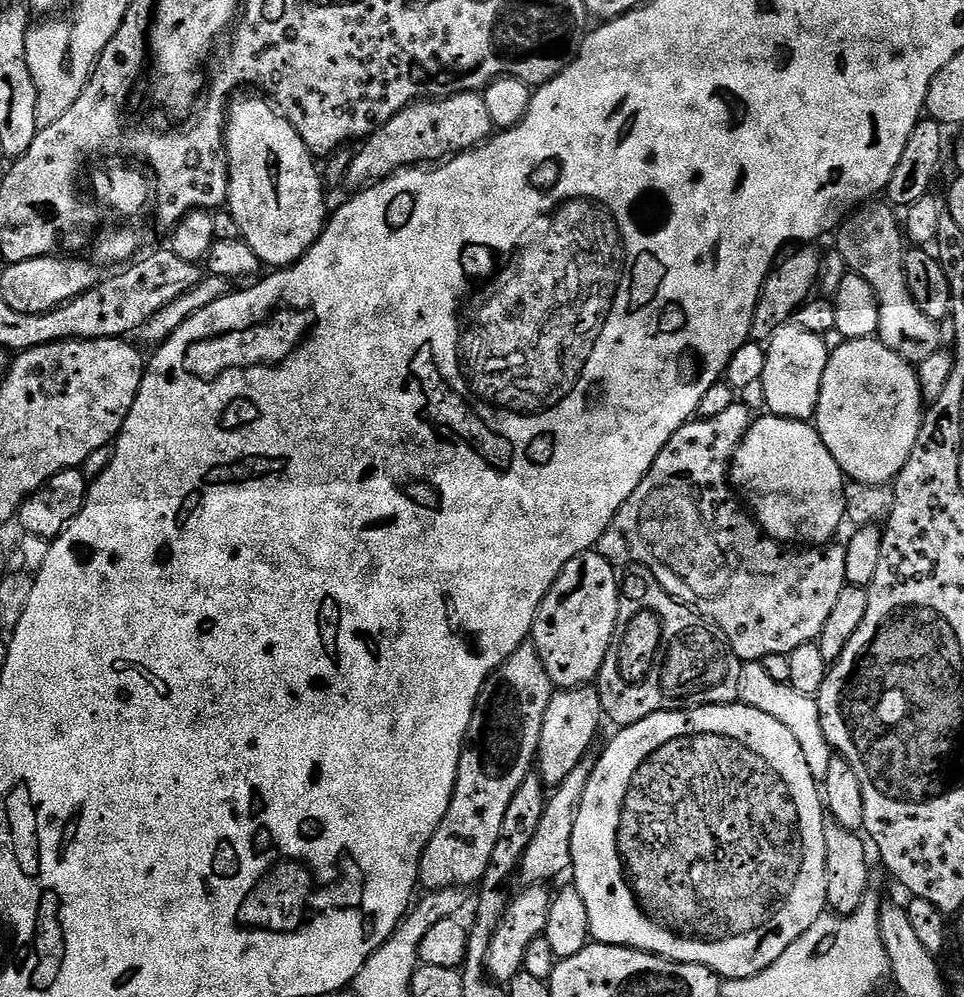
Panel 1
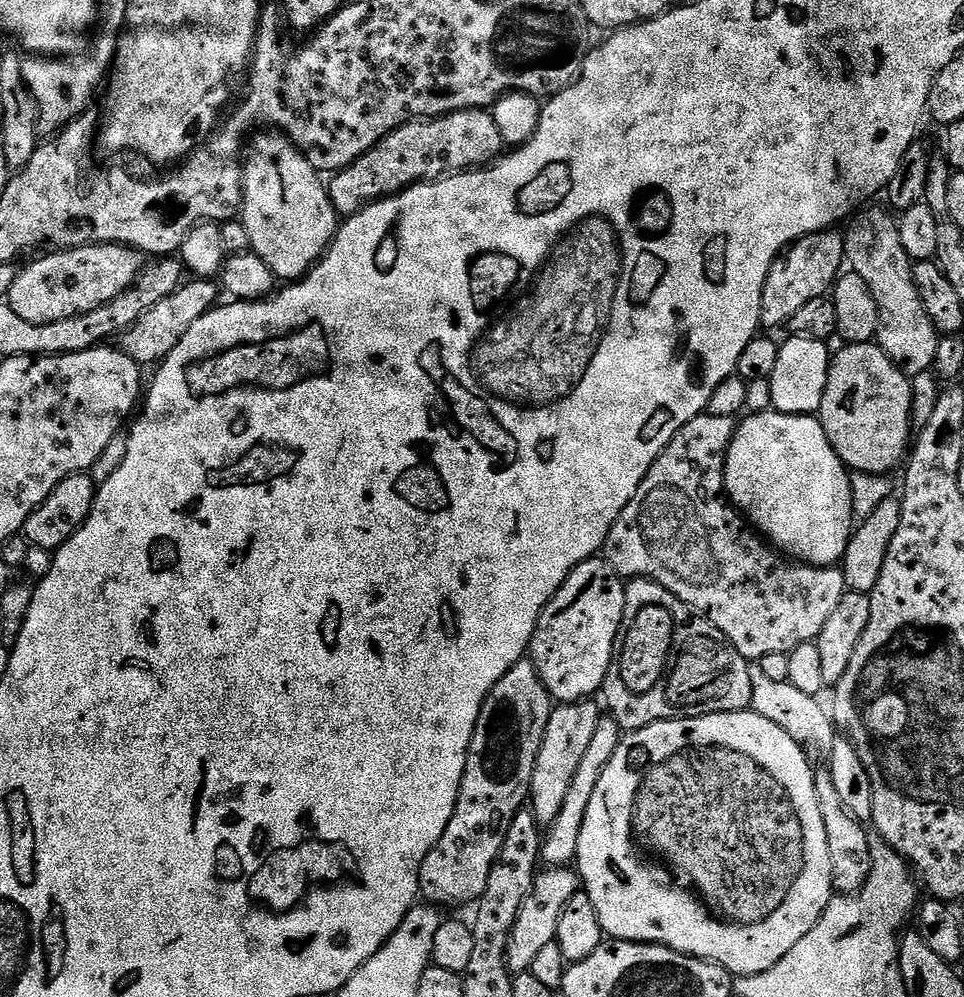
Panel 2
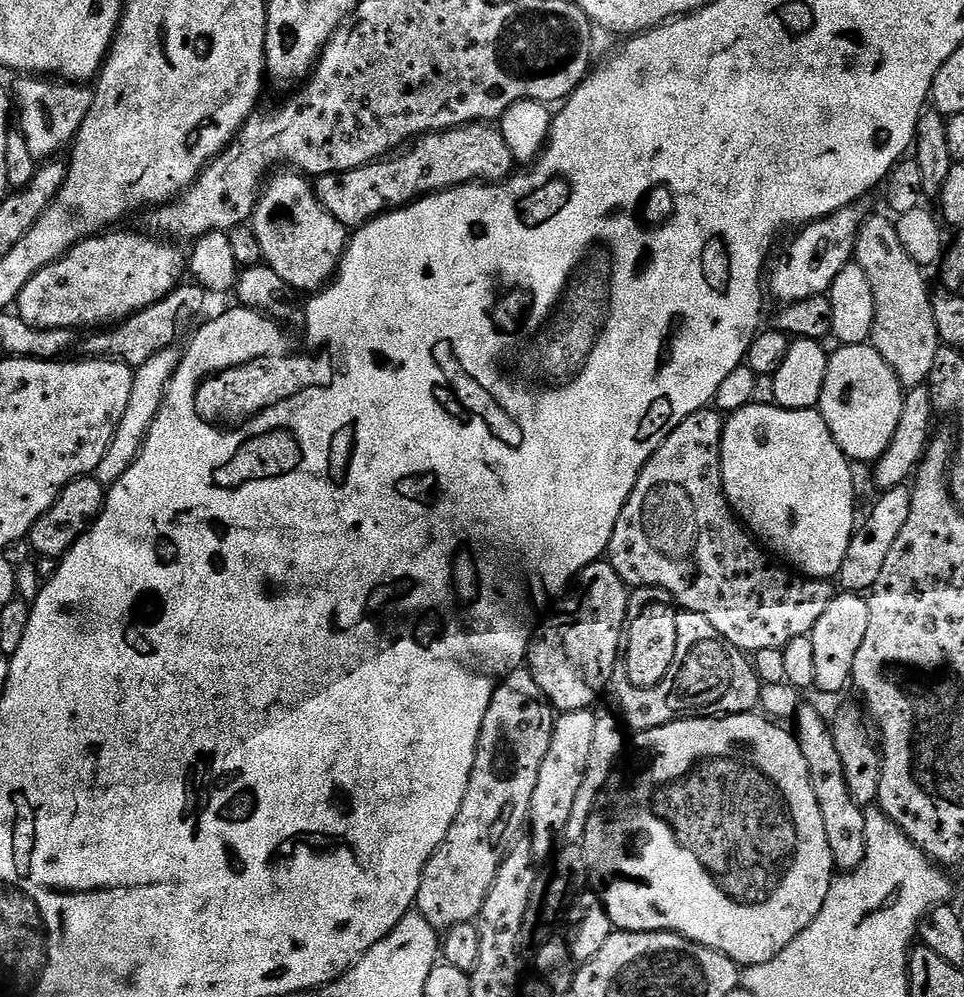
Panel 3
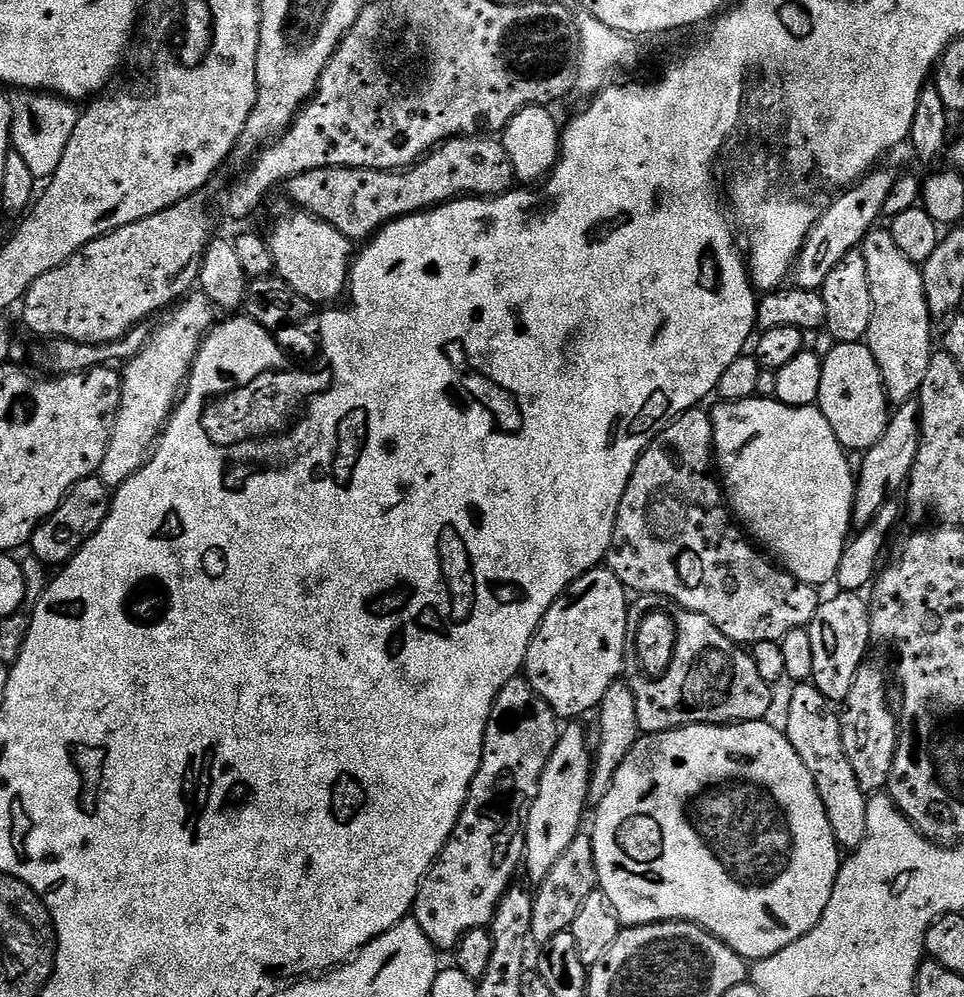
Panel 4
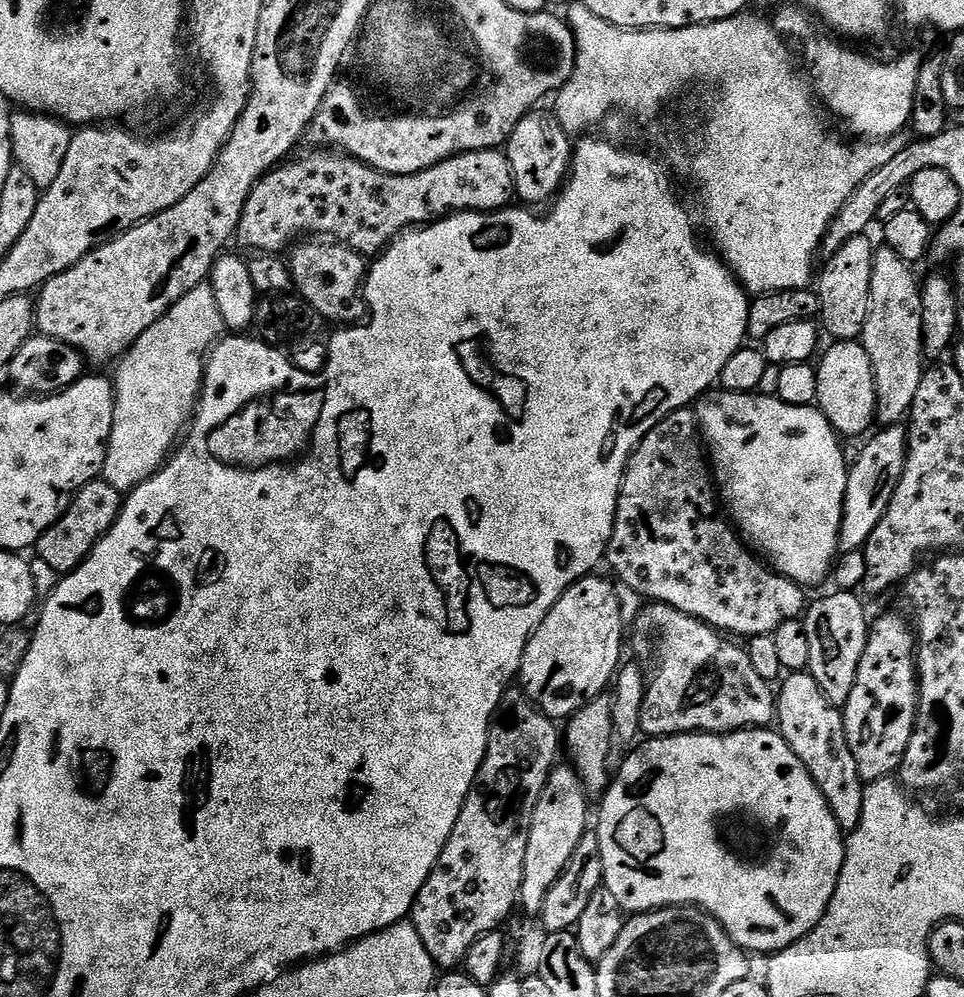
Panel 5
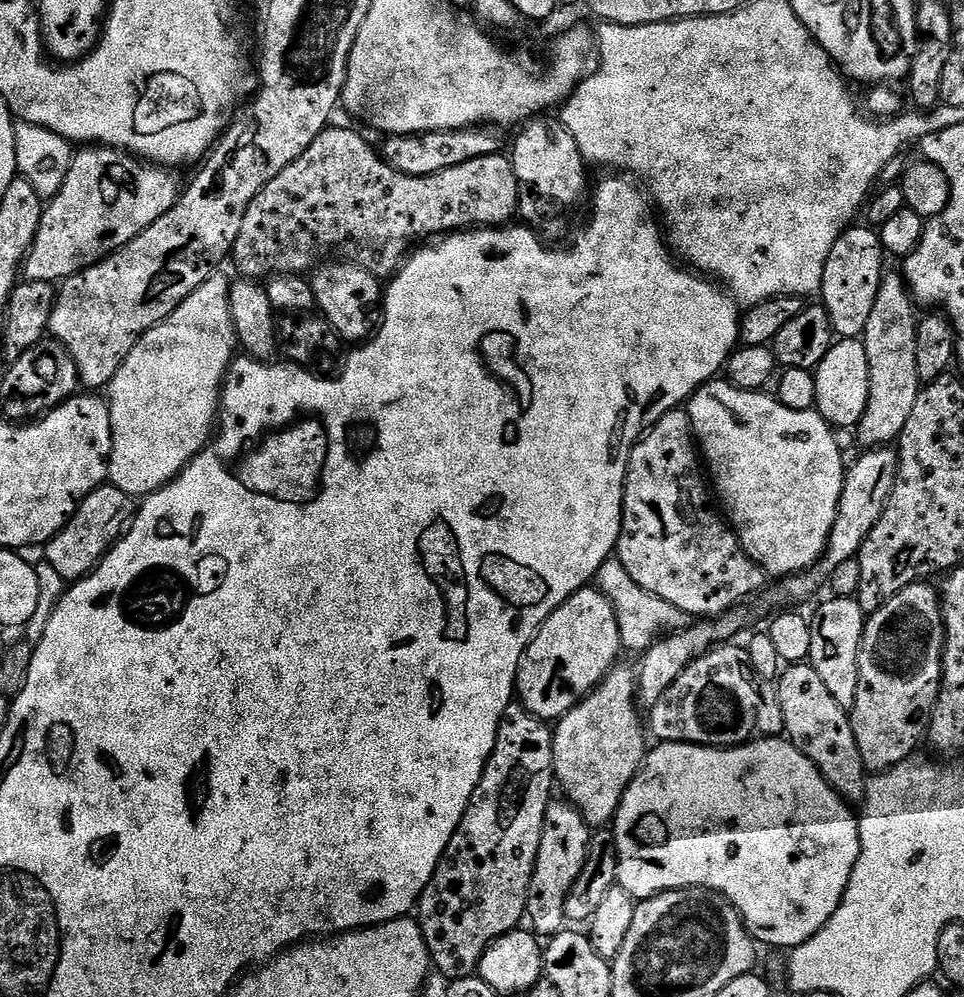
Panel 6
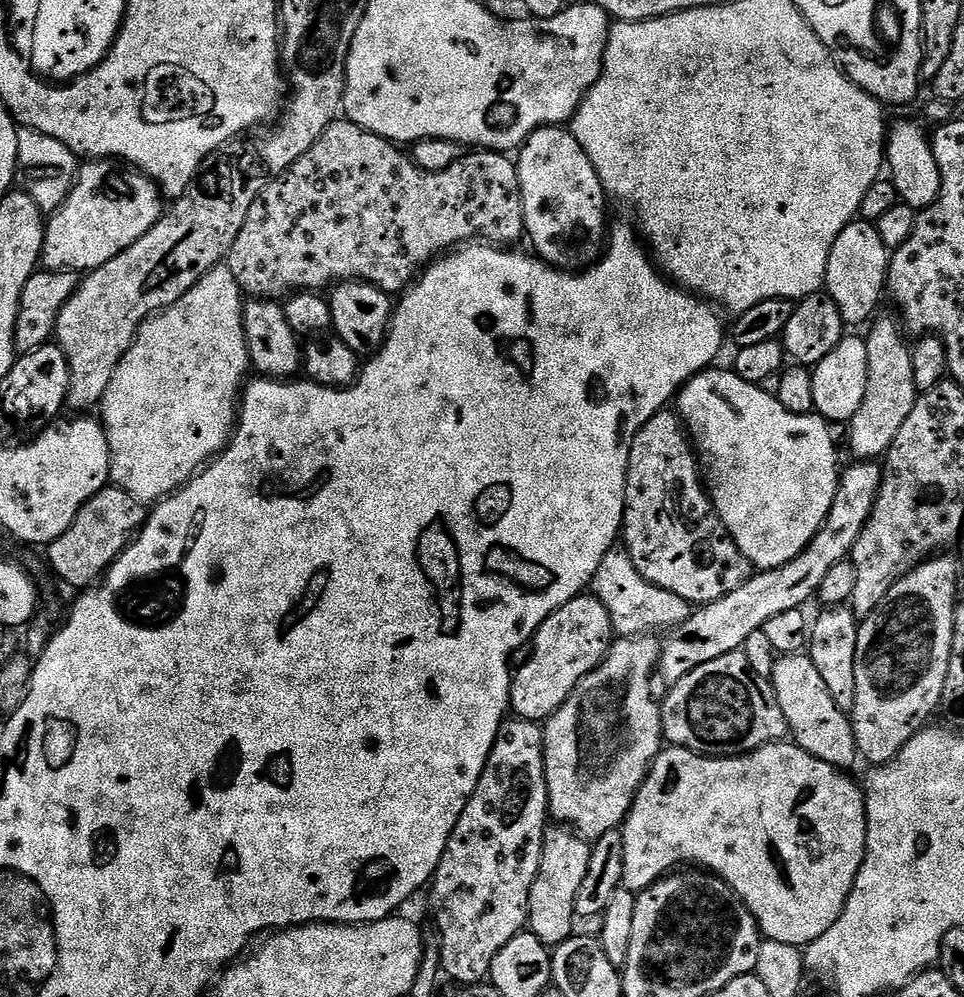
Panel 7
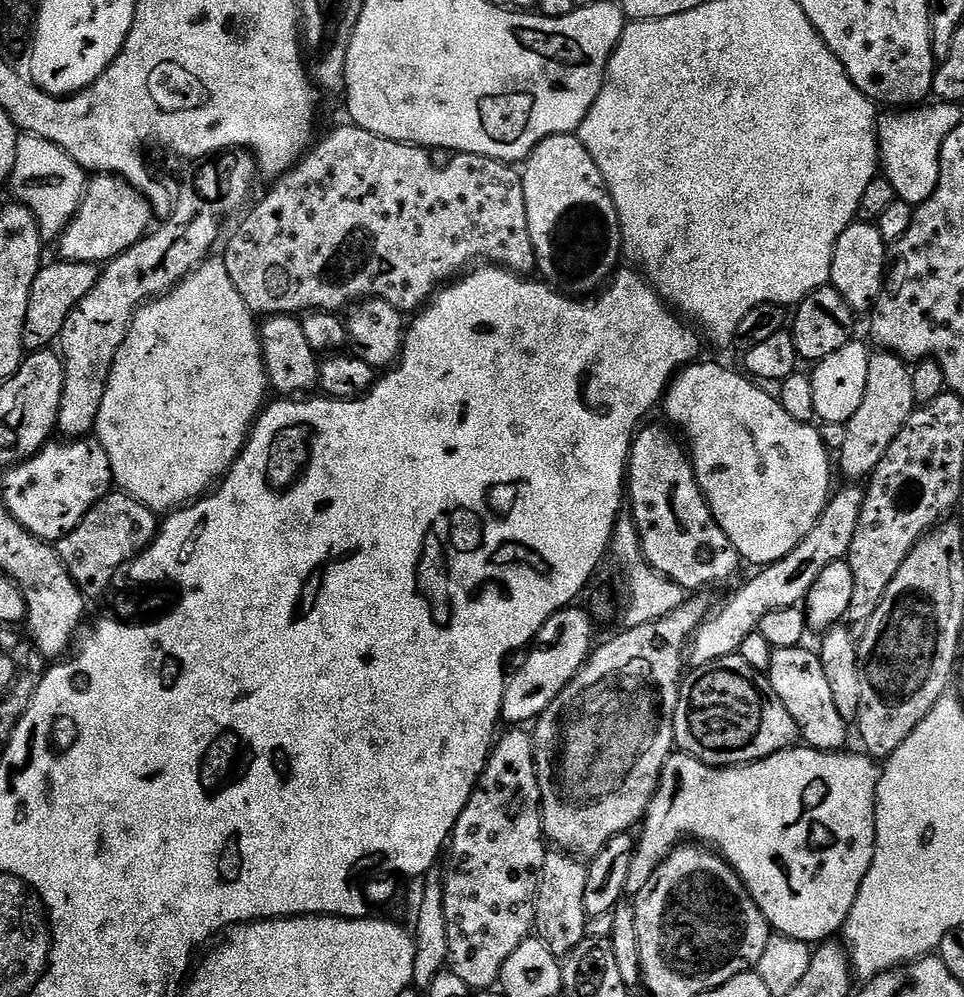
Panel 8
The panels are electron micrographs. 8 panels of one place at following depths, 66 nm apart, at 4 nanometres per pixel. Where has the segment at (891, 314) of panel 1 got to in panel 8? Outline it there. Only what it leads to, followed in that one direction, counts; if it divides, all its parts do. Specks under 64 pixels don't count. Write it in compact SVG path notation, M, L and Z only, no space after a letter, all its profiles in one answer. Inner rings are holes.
M873 351L868 358L866 394L862 398L862 406L854 410L854 418L850 418L843 429L845 432L844 441L840 444L839 471L841 468L852 482L860 482L871 476L878 462L882 462L882 454L890 450L890 442L898 438L902 426L906 426L917 407L912 368L892 352Z

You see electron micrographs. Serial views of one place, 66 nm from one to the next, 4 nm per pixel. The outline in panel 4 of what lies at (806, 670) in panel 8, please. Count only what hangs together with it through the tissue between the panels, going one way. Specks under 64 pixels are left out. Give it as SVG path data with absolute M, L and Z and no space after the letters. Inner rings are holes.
M800 682L793 688L796 689L788 700L788 721L782 724L782 731L798 758L802 758L806 770L810 770L814 786L818 786L818 798L822 798L822 806L826 806L826 818L830 818L834 838L841 849L854 850L862 846L862 838L866 838L868 796L858 786L854 766L850 766L850 758L846 758L837 709L811 682Z

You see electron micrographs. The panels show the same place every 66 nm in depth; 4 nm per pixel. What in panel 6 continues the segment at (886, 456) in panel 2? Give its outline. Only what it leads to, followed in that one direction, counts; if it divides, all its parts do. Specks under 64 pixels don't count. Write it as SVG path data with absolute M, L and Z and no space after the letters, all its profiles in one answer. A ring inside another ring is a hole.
M837 339L832 349L822 358L822 362L814 369L816 379L815 411L833 429L855 429L859 425L862 414L866 410L866 402L870 394L870 366L866 362L866 350L863 339Z

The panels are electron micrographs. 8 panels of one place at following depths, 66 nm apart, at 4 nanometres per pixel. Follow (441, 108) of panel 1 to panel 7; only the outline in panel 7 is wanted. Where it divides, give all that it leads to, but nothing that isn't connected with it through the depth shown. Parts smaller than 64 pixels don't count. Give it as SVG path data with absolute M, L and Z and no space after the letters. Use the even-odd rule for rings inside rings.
M337 118L325 130L322 138L294 162L287 172L281 176L273 176L268 185L254 198L254 206L250 206L250 214L246 214L246 222L242 222L242 230L238 230L238 238L234 238L234 246L230 246L226 263L230 274L238 282L241 293L245 297L258 300L283 301L285 298L305 290L328 290L333 286L350 280L362 280L366 284L373 284L389 294L400 294L405 291L419 277L420 273L433 263L434 258L447 253L453 246L463 245L465 242L484 241L493 246L512 246L515 240L524 240L524 207L520 193L520 179L516 169L516 161L511 155L503 152L489 152L487 150L472 150L463 156L450 170L441 172L427 172L412 161L407 151L401 150L391 140L383 140L378 134L368 132L362 126L353 124L347 118Z

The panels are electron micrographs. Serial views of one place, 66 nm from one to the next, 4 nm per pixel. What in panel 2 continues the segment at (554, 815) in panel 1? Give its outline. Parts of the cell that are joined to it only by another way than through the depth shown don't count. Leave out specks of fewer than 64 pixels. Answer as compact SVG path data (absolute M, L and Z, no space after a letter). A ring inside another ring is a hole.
M601 715L594 738L590 742L582 762L578 762L578 771L574 774L574 782L570 782L570 790L566 800L562 802L562 810L558 810L558 818L547 825L540 845L540 859L549 868L563 868L571 865L576 858L578 838L582 838L582 822L586 822L586 806L590 806L590 797L594 794L594 786L598 786L598 778L602 778L602 770L606 770L606 762L614 758L614 750L618 750L622 739L622 730L614 717Z

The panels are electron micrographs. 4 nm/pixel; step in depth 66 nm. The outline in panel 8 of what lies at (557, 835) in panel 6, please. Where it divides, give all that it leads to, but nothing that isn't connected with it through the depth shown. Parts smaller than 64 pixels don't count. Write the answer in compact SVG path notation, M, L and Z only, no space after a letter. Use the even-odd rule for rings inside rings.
M563 850L544 853L542 870L536 878L535 939L542 941L557 958L568 956L589 935L590 918L586 914L584 891L588 864Z

